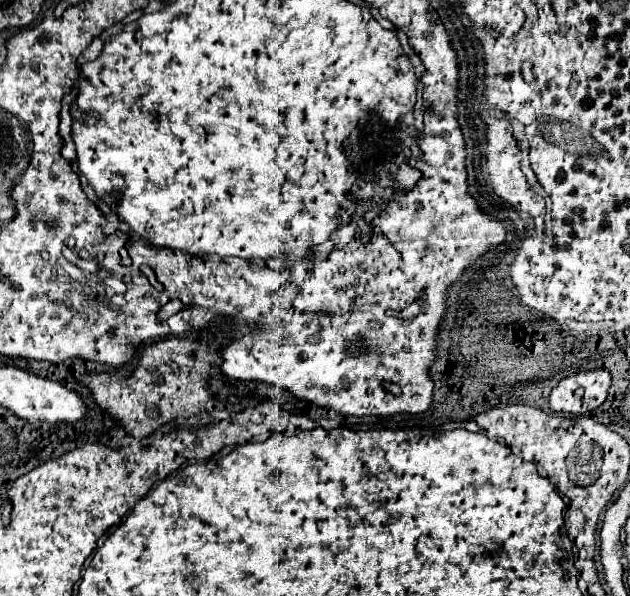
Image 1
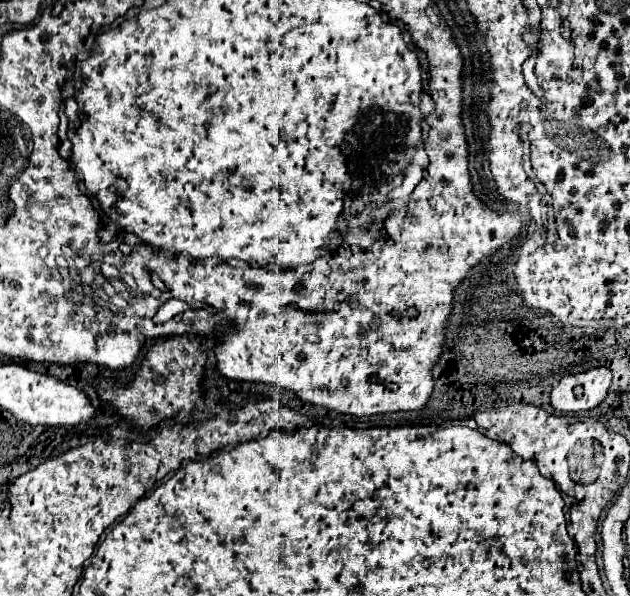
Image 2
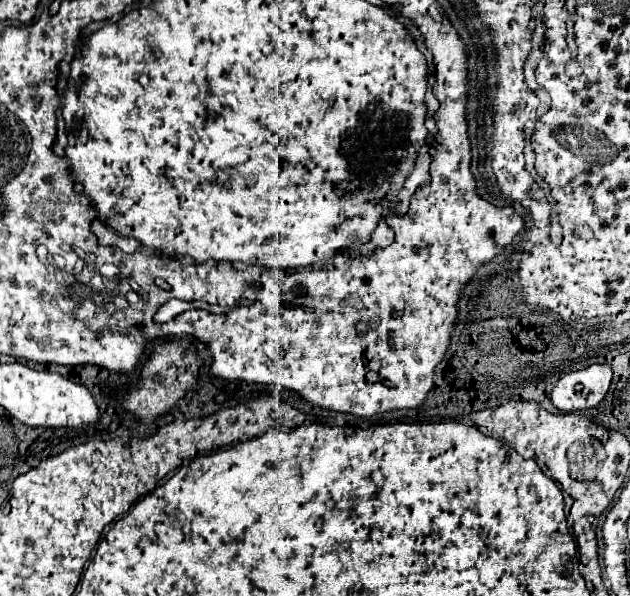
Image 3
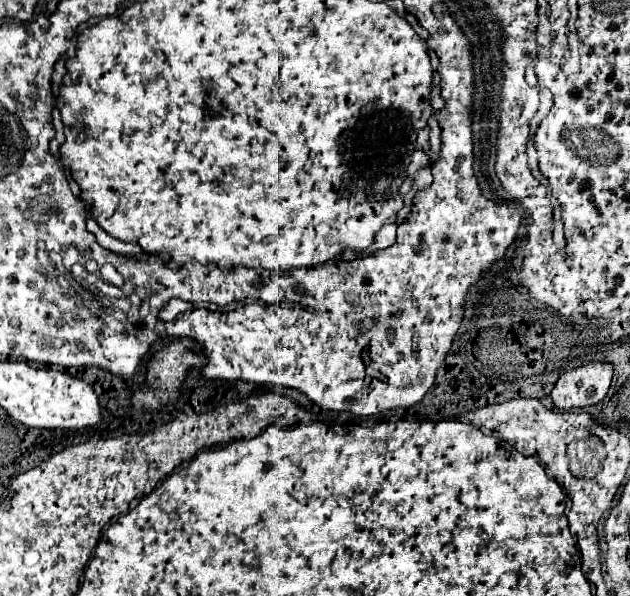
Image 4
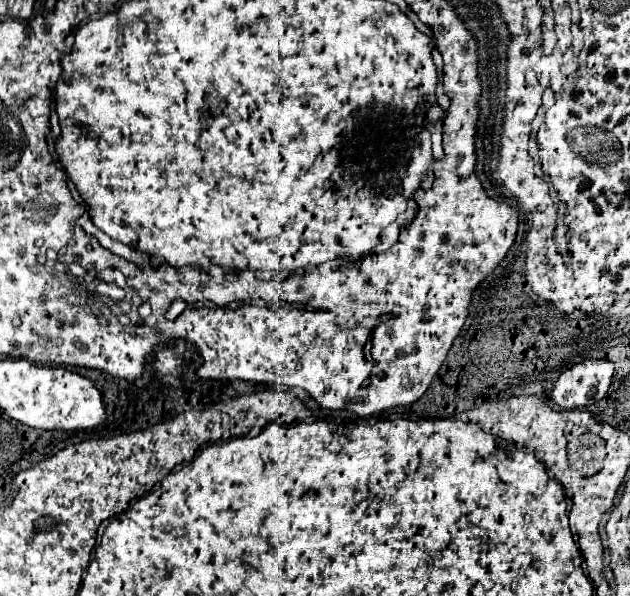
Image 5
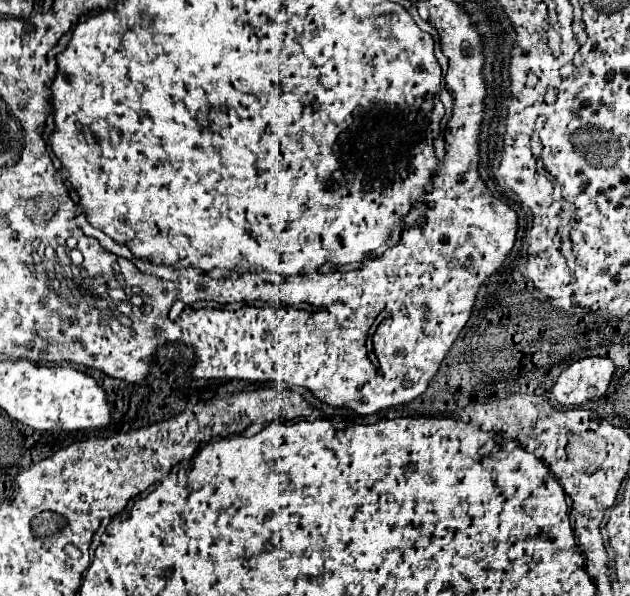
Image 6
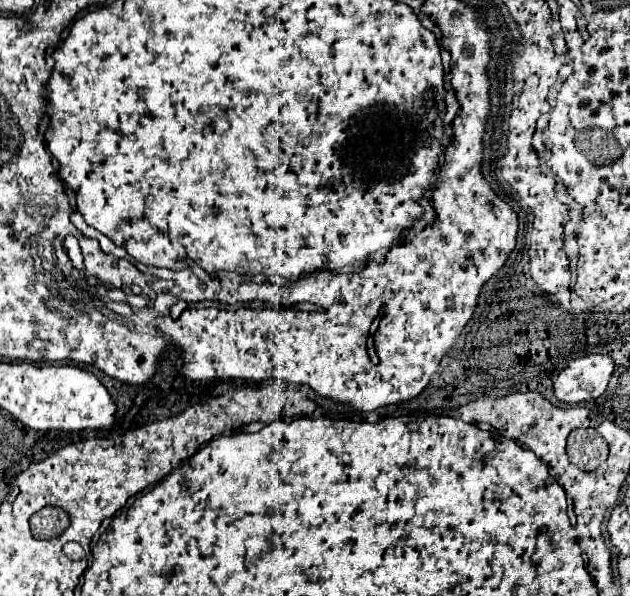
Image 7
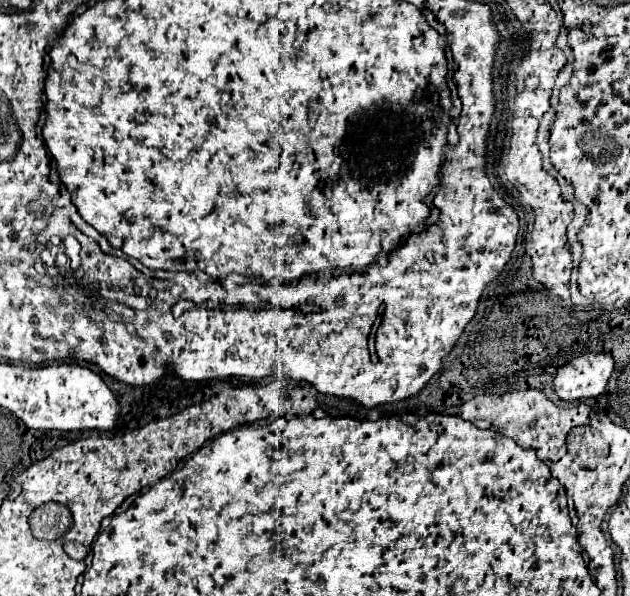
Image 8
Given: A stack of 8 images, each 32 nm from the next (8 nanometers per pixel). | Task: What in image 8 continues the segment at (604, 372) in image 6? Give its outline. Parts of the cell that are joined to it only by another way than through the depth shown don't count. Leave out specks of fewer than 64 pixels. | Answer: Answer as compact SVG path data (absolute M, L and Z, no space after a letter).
M588 352L560 366L554 376L554 390L562 400L596 398L604 392L614 370L608 352Z

